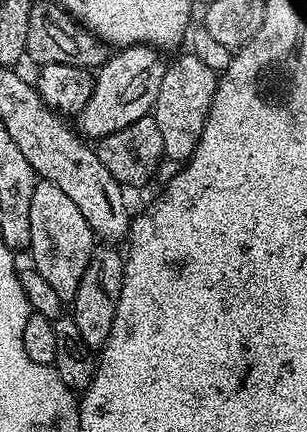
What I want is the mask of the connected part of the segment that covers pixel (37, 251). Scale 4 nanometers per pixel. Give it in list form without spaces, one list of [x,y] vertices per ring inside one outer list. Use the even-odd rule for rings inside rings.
[[[36,181],[33,200],[29,204],[29,224],[31,225],[30,265],[61,296],[64,303],[74,303],[81,280],[85,276],[91,256],[97,249],[95,233],[89,228],[85,216],[77,209],[77,204],[57,188],[57,184]]]

